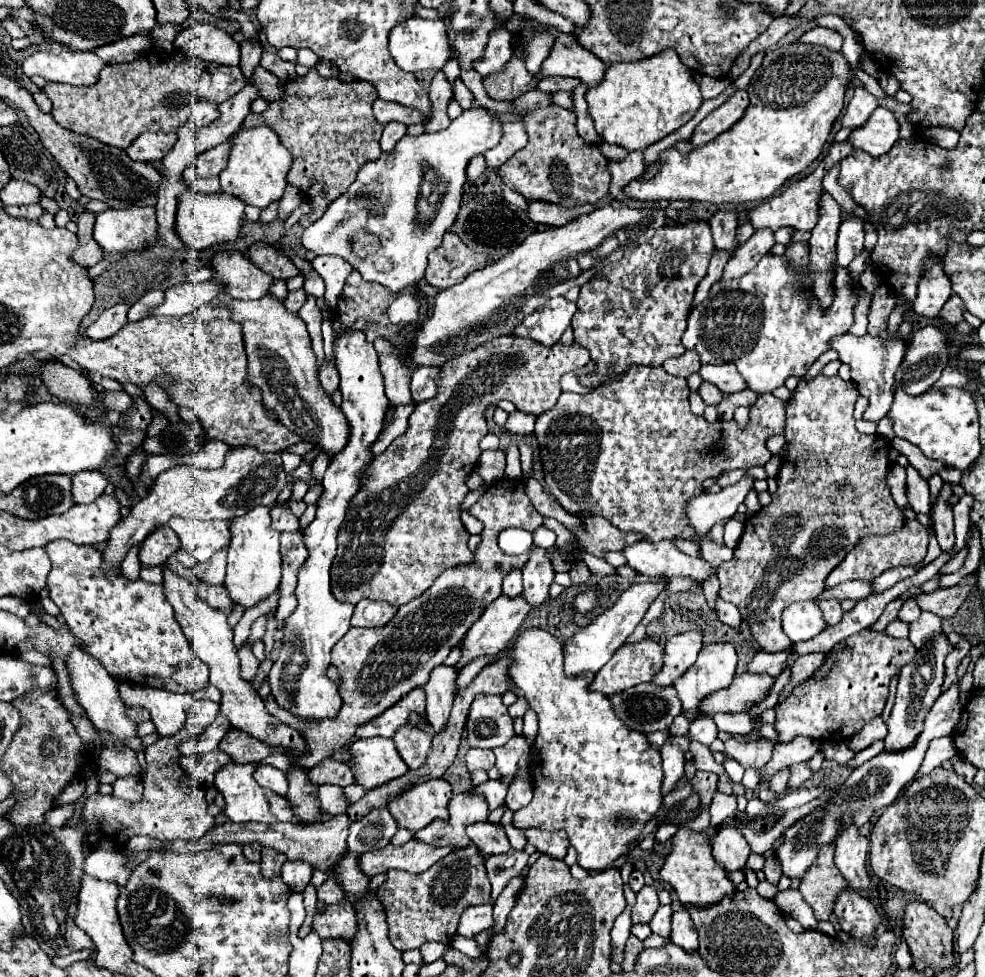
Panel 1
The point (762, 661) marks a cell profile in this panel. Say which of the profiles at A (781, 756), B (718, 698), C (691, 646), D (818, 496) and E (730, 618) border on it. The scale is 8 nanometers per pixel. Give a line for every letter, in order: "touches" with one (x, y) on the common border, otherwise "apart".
A: apart
B: touches (761, 673)
C: apart
D: touches (772, 653)
E: apart

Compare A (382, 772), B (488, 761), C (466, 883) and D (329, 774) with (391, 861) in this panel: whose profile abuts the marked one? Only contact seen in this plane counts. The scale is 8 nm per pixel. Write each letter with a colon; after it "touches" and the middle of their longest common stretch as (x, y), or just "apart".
A: apart
B: apart
C: touches (419, 872)
D: apart

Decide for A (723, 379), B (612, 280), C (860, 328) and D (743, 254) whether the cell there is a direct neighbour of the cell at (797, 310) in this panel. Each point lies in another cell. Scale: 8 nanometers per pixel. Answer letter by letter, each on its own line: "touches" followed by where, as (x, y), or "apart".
A: touches (734, 366)
B: touches (684, 330)
C: touches (854, 309)
D: touches (748, 271)

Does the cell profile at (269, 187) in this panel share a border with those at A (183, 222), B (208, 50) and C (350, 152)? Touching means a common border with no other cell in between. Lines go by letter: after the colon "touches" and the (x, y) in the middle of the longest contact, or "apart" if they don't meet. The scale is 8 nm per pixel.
A: touches (235, 195)
B: apart
C: touches (280, 142)

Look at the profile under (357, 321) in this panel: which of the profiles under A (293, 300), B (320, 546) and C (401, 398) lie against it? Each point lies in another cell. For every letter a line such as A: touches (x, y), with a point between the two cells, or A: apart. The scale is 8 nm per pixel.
A: apart
B: touches (358, 330)
C: touches (386, 338)

